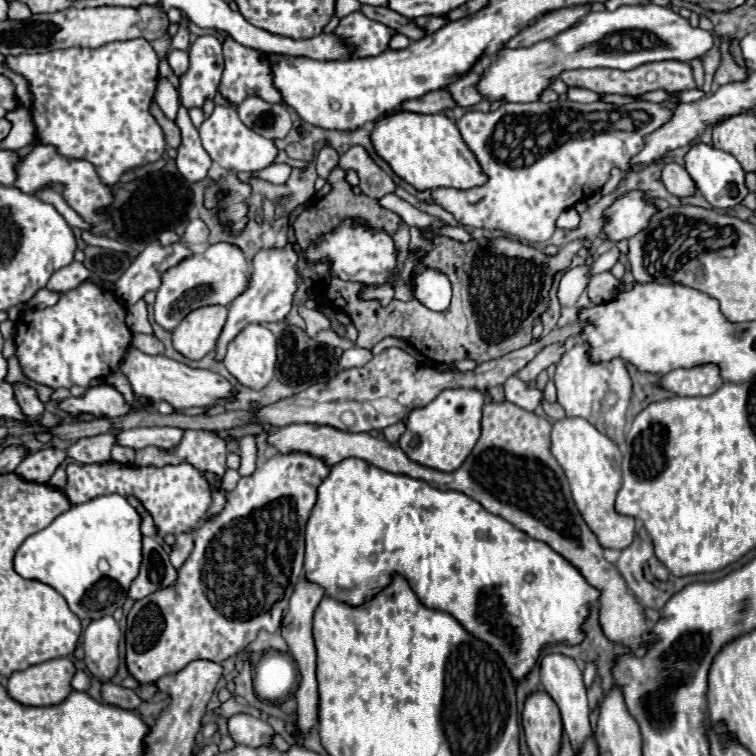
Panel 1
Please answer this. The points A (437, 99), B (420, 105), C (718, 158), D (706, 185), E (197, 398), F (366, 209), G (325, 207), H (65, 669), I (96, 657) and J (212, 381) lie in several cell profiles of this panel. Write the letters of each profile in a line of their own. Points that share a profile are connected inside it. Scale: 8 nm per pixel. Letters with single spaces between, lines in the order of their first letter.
A B
C D
E J
F G
H
I

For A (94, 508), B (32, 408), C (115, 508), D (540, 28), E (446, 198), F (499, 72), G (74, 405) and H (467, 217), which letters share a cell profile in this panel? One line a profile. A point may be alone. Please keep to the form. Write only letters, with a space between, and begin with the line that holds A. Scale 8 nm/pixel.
A C
B
D
E H
F
G

